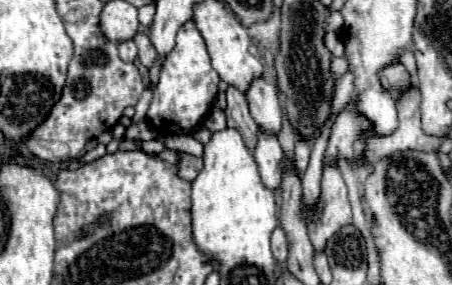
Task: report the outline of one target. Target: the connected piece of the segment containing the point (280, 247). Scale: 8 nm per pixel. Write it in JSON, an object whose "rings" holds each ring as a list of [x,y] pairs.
{"rings":[[[277,227],[271,235],[271,249],[273,249],[273,257],[279,261],[279,263],[285,263],[287,261],[287,237],[285,237],[285,231],[281,227]]]}

